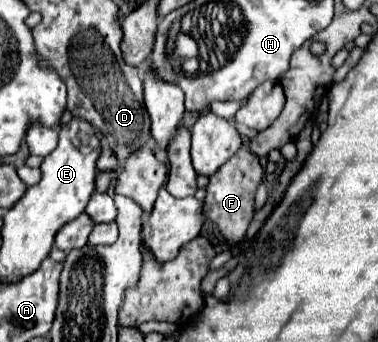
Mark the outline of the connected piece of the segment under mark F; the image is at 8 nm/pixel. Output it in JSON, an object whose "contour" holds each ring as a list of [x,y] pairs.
{"contour":[[[240,149],[210,177],[210,183],[206,187],[206,199],[204,199],[206,203],[204,217],[218,225],[220,233],[226,237],[230,245],[238,245],[244,239],[248,223],[254,215],[254,193],[256,187],[262,183],[262,179],[264,179],[264,169],[258,157],[248,149]]]}

